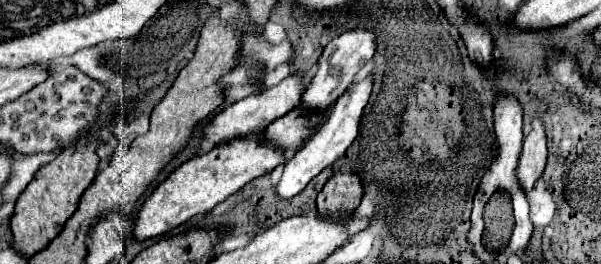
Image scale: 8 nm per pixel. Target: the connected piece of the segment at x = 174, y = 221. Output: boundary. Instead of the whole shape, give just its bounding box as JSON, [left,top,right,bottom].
[132,137,284,241]

